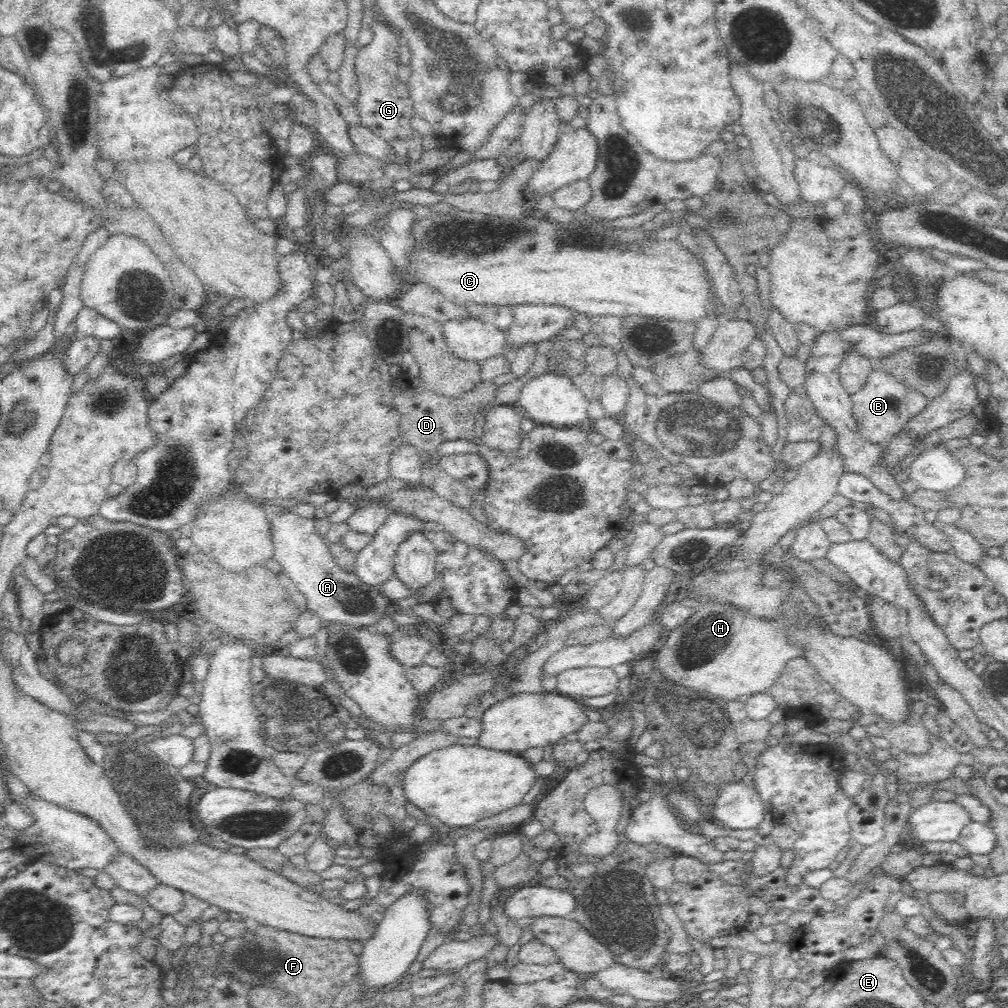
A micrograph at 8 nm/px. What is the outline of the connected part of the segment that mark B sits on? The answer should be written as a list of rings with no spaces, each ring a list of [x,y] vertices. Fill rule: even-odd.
[[[878,368],[871,369],[864,388],[851,395],[852,418],[860,428],[859,434],[864,440],[885,445],[903,431],[911,419],[904,399],[906,393],[907,388],[903,383],[895,382],[892,376]]]

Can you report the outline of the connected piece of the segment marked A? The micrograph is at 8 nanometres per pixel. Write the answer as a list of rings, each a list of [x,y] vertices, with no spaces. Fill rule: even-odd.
[[[293,512],[272,518],[272,540],[274,540],[274,558],[282,564],[286,574],[306,596],[308,608],[321,620],[345,624],[360,628],[380,622],[380,618],[390,616],[394,604],[379,590],[362,584],[352,572],[344,572],[328,550],[328,543],[322,538],[314,522],[308,518],[296,516]]]

